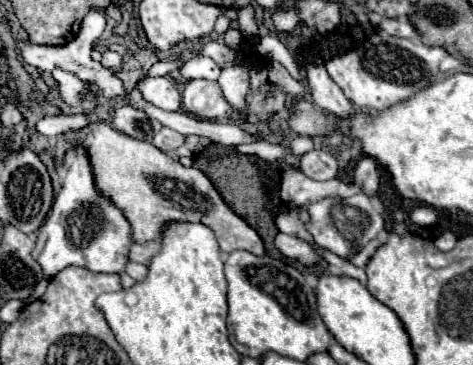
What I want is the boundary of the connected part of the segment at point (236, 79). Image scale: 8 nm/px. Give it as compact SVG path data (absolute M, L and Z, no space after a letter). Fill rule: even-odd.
M230 66L230 68L224 68L220 78L218 78L220 86L222 86L222 92L226 96L226 100L232 104L232 108L236 112L242 112L246 102L244 102L244 96L248 94L250 90L250 74L246 68L242 66Z

